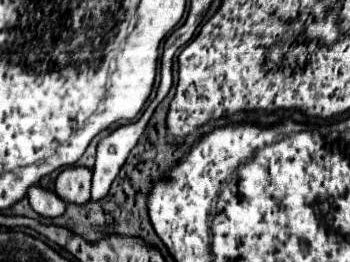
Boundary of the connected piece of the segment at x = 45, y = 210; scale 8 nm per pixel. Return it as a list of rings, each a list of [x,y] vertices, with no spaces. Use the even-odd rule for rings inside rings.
[[[32,186],[28,190],[28,200],[30,200],[32,210],[44,218],[58,218],[66,210],[64,202],[60,202],[60,198],[56,198],[54,192],[48,192],[40,186]]]

